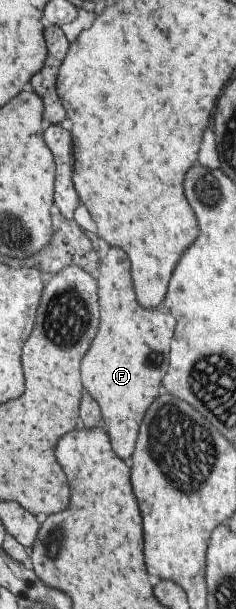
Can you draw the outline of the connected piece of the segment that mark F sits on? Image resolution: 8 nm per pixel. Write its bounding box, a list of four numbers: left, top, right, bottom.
[79,247,173,459]

